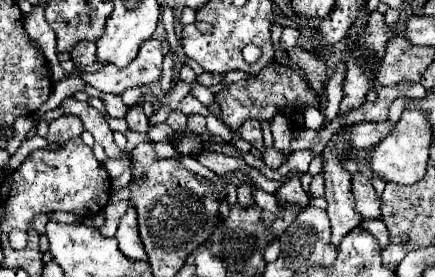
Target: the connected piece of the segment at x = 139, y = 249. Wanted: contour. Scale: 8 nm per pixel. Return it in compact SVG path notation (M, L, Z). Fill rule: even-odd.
M130 204L126 214L120 220L118 232L116 232L116 240L120 244L120 250L134 260L146 260L146 252L138 234L138 222L136 222L136 208Z

